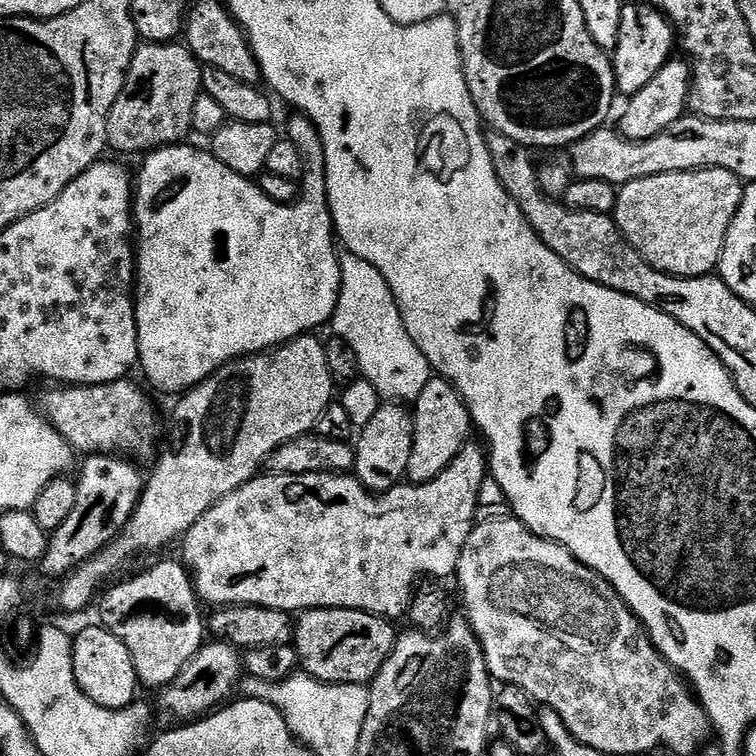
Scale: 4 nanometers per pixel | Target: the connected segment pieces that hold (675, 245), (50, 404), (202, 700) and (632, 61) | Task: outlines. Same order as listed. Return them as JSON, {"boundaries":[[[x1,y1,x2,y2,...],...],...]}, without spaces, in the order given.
{"boundaries":[[[703,168,697,172,658,174,623,185,616,194,614,219,630,247,650,266,671,276,706,276,717,271,730,222,742,202,745,185,730,170]],[[125,378,122,380,115,380,114,382,106,382,105,384,78,384,75,386,52,386,48,393,41,398,40,404,38,400,38,408,42,415,53,426,54,430,58,430,58,434,62,438,66,438,66,442,72,447,73,453,80,454,119,454,124,458,135,458,137,461,144,460,147,456,155,457,158,452,156,448,156,408,152,405,152,400,139,388,136,384,131,384,131,379]],[[223,642,205,643,204,647,198,650,198,654,194,654,192,661,180,671,178,678,159,689,160,708,164,712,173,712,180,719,177,721,195,722,219,709,233,695,231,692,235,688,237,691,244,675,241,649]],[[650,2,644,4,625,3,622,10,622,26,618,26,618,42,611,52,612,69,616,75,616,90,621,97,627,98,638,94,658,70,668,63,674,52,674,33,672,24,663,12]]]}

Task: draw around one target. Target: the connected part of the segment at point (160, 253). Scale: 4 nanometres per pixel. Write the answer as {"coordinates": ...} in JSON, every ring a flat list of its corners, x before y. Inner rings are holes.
{"coordinates":[[307,118,301,119,301,121,298,147,300,149,300,171,302,175,298,180,298,198,290,204,279,204,270,198,266,198,266,194,262,194,259,183,253,182,247,176,239,176,237,172,230,170,230,166,218,162,218,158,213,156,211,151,204,149,203,152,200,148,191,148,191,143,188,142,171,144,168,148,157,148,156,151,147,153,143,157,144,165,140,168,140,177,137,175,134,180,134,251,136,254,134,299,136,301,136,325,138,326,138,350,140,351,138,364,141,369,144,367,144,372,148,375,149,382,158,391,176,392,175,394,189,392,191,388,198,387,207,376,212,376,224,364,229,364,232,360,238,360,242,356,254,356,257,352,266,352,270,348,276,348,280,344,288,343,289,340,297,340,299,336,315,333,317,331,315,328,320,328,323,324,325,327,335,314,338,306,338,294,340,293,340,258,338,255,338,244,334,239,332,212,328,208,328,197,326,196,326,150,322,146,322,138,318,134,318,130,313,126,312,121]]}

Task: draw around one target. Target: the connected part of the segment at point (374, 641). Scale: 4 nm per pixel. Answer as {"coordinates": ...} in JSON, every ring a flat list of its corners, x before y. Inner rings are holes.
{"coordinates":[[310,608,307,612,301,612,294,620,294,647,298,658,300,659,299,667,303,669,309,676,313,676,316,680,321,680,327,684,362,684,371,685,372,679,382,670,382,666,386,662,386,658,390,658,390,654,394,650,398,639,398,632,395,632,393,625,385,620,383,616,371,616,369,612,362,610,354,610,353,608]]}

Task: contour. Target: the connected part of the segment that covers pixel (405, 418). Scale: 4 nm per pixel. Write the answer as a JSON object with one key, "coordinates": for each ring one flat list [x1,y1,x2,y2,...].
{"coordinates":[[384,402,381,403,378,414,374,414,374,418,370,418,370,422,366,422,366,426,359,429,358,435,354,440,356,449,356,466,354,475,359,480,363,488,377,494,388,492,397,484,401,483,408,475,408,467,410,466,410,454,414,450,414,416,411,411,408,412,403,403,400,402]]}

